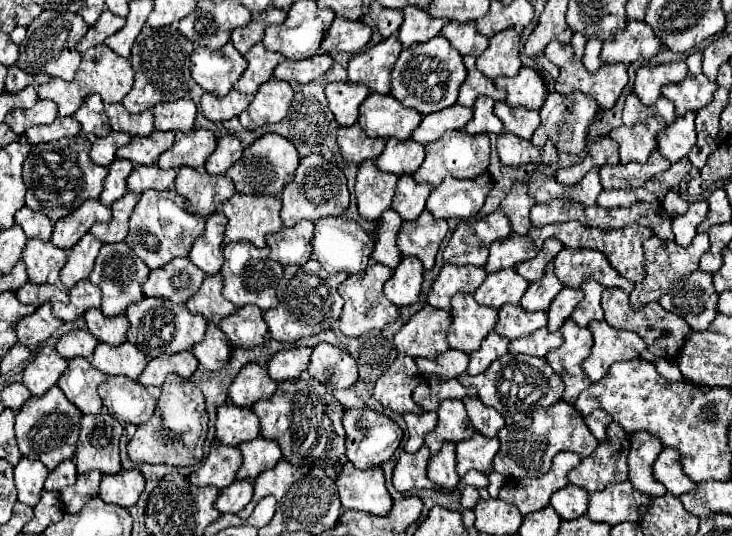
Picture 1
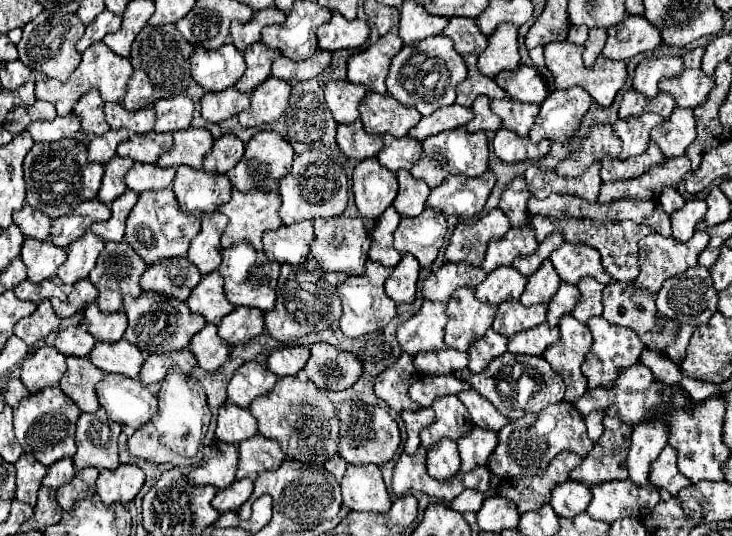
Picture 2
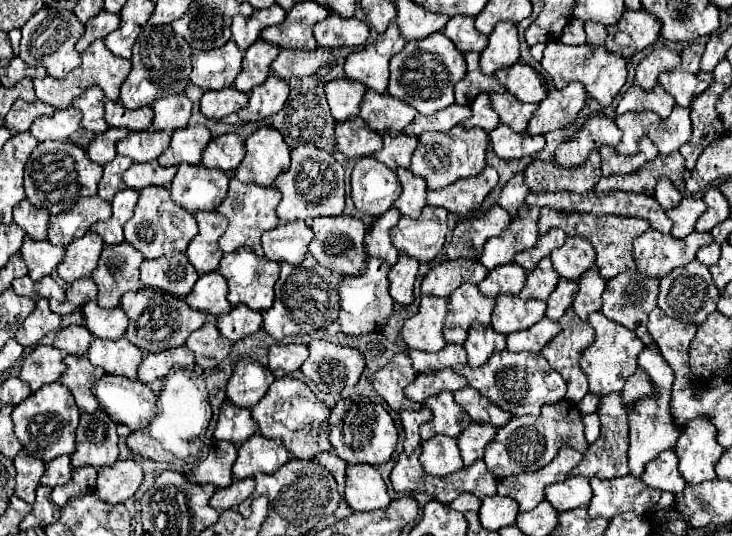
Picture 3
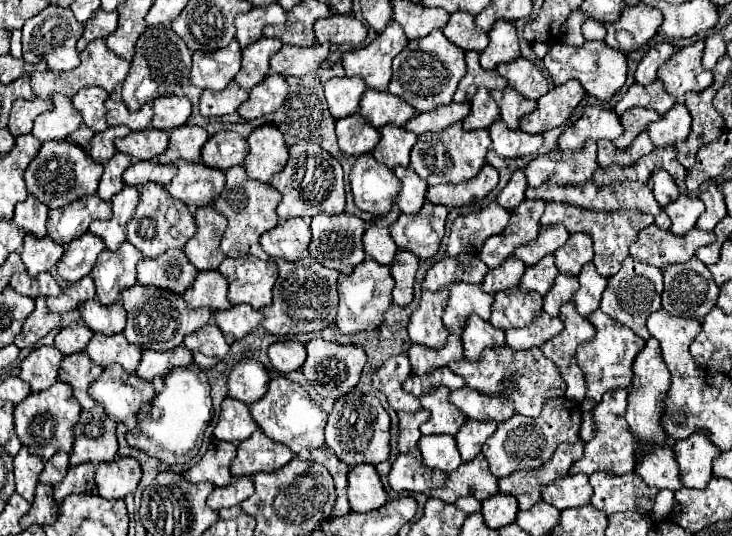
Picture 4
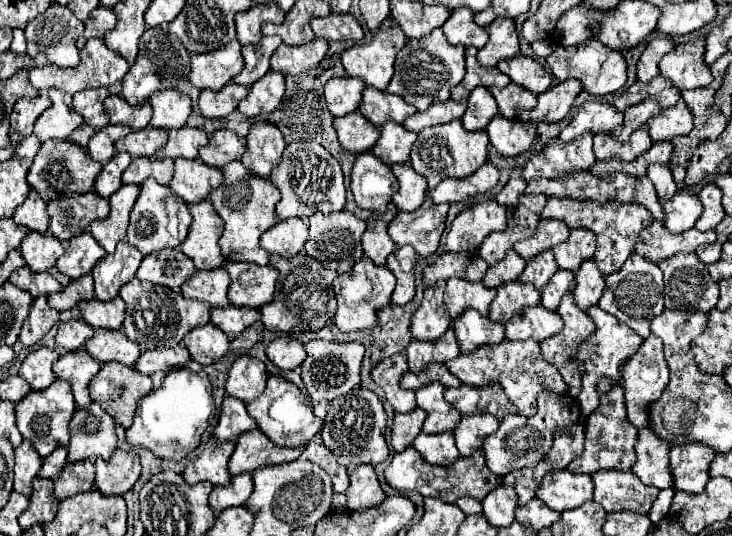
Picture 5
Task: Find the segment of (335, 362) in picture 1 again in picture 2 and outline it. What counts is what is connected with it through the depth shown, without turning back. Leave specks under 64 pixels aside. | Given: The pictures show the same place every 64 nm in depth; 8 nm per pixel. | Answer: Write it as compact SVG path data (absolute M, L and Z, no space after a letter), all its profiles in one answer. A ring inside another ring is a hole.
M316 342L312 344L312 354L304 372L320 390L346 390L360 378L362 364L348 352L326 342Z

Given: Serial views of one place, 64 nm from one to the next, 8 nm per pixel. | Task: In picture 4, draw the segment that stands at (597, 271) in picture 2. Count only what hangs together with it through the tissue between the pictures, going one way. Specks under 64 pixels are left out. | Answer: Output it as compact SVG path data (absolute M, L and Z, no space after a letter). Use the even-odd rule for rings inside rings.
M582 232L572 234L568 242L554 252L558 272L568 276L578 276L582 266L592 262L592 256L594 256L592 240L588 234L582 234Z

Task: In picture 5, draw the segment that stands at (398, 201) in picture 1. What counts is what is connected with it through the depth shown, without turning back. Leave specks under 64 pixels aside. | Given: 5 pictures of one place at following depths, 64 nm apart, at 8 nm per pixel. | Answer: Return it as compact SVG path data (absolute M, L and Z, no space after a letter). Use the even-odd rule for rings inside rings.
M396 164L392 166L392 172L400 182L398 192L392 196L392 202L398 206L398 210L412 212L420 208L420 204L424 202L426 190L428 190L426 180L420 174L416 174L410 164L404 164L404 166Z

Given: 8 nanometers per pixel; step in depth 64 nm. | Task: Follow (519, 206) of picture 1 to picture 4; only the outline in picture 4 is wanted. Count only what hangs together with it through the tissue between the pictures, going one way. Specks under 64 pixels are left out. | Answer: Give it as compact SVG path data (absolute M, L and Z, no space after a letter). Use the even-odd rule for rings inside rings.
M516 170L512 174L512 180L506 184L506 188L500 192L500 196L496 198L496 202L506 208L506 210L516 210L518 204L524 200L524 192L526 192L528 184L526 184L526 176L522 170Z

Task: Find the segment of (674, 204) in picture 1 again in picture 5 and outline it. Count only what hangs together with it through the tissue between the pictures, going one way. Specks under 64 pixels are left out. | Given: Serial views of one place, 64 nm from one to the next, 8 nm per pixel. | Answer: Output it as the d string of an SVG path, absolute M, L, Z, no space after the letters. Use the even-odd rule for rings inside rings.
M654 164L652 168L648 168L648 178L652 180L652 184L654 184L656 192L658 192L658 198L662 202L668 202L670 196L674 196L678 192L670 168L664 168L660 164Z

